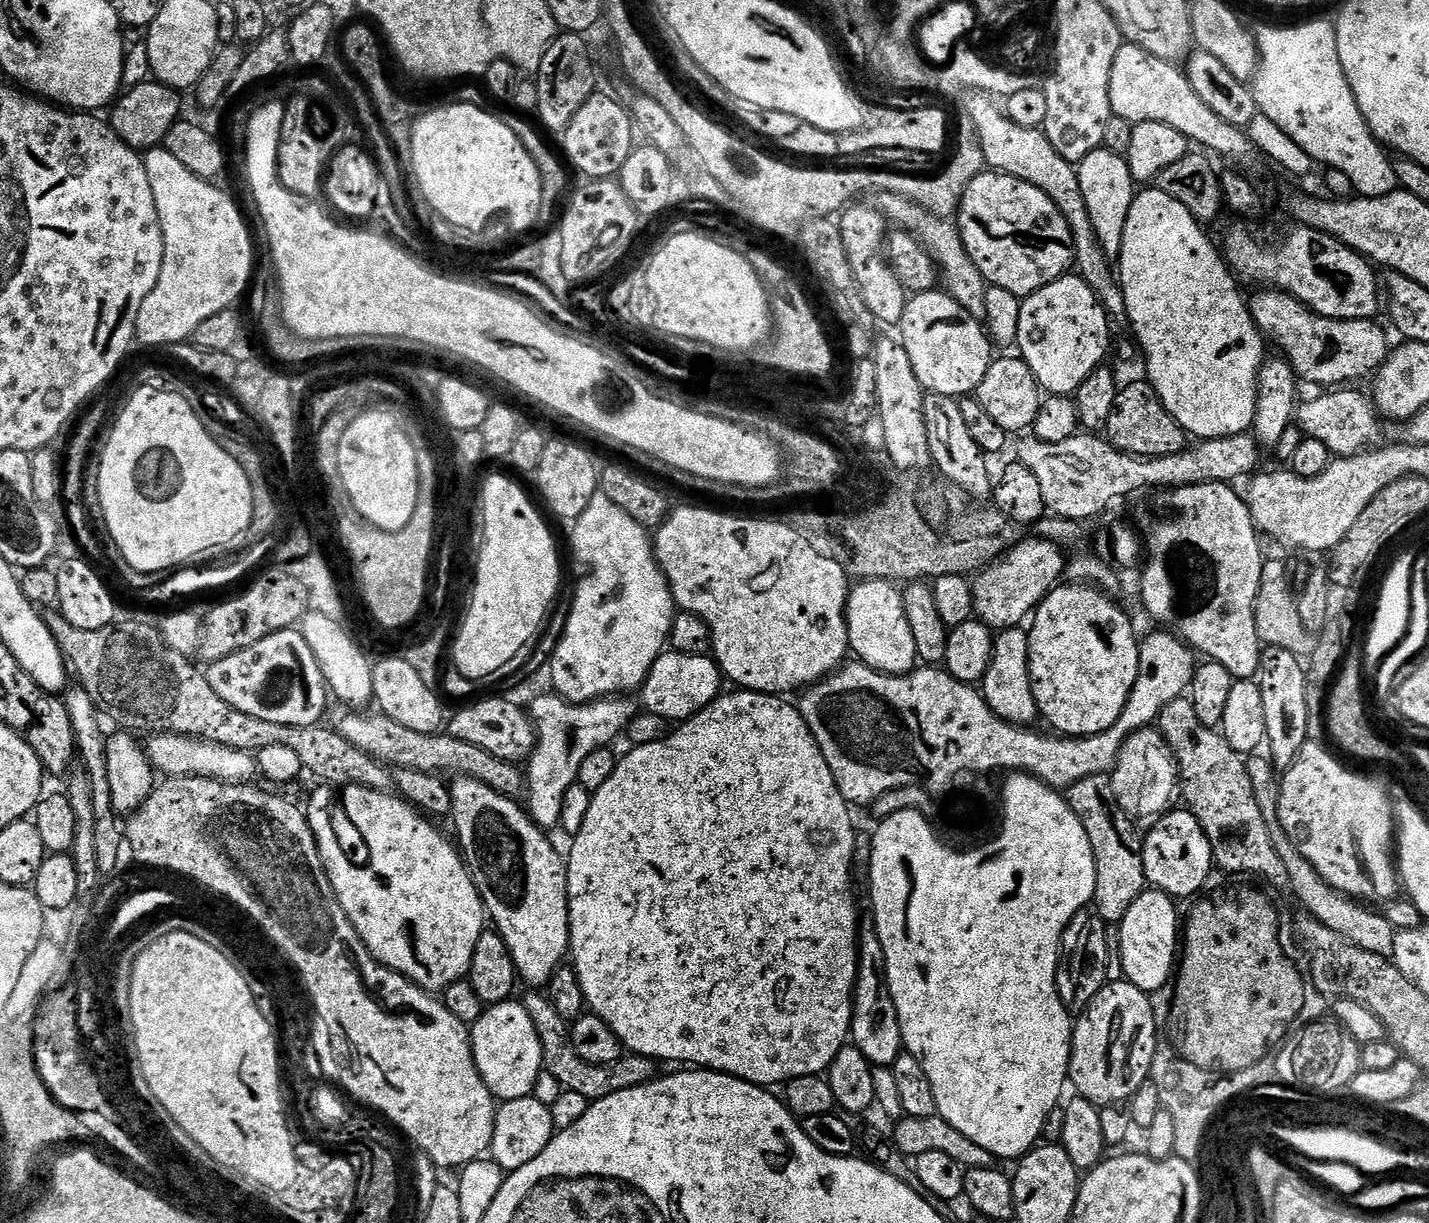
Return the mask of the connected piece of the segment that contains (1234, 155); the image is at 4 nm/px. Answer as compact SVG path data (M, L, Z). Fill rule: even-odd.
M1121 43L1118 55L1114 58L1114 70L1110 70L1110 106L1113 116L1126 118L1133 125L1162 122L1165 126L1174 126L1174 130L1178 130L1178 134L1182 134L1193 145L1209 153L1217 152L1241 164L1236 165L1241 169L1258 167L1262 157L1247 131L1230 126L1230 122L1218 118L1218 114L1214 114L1214 110L1210 110L1210 106L1198 98L1187 75L1176 68L1179 67L1173 61L1158 58L1142 50L1142 46Z

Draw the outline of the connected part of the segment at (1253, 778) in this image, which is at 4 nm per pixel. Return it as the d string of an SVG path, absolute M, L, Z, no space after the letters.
M1256 754L1247 761L1247 766L1250 782L1254 786L1254 798L1258 802L1258 810L1262 810L1262 818L1266 818L1266 830L1270 830L1274 850L1278 850L1278 858L1282 858L1282 862L1286 866L1288 884L1300 895L1300 900L1304 903L1303 911L1309 916L1316 916L1327 928L1334 930L1339 936L1345 937L1354 946L1376 952L1379 956L1391 957L1397 930L1393 928L1386 916L1340 892L1335 892L1320 877L1318 870L1314 870L1314 866L1310 866L1310 862L1306 862L1306 858L1302 858L1300 851L1292 845L1290 838L1285 834L1284 827L1280 825L1278 818L1280 780L1277 769L1272 767L1271 760Z

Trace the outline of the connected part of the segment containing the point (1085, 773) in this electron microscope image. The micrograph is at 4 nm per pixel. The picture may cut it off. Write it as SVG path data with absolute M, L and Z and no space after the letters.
M1167 630L1155 631L1140 640L1138 678L1118 722L1114 722L1110 730L1093 736L1043 736L1035 732L1035 727L1006 722L990 710L973 685L964 684L940 666L920 666L904 676L891 676L874 670L869 664L848 662L803 689L798 707L822 750L822 758L826 758L826 766L830 766L830 774L834 774L834 782L838 782L838 790L852 806L870 806L882 794L902 786L918 784L930 792L944 785L951 774L961 768L1000 768L1000 765L1033 768L1044 784L1066 790L1074 782L1082 782L1082 778L1111 773L1126 738L1155 725L1165 706L1189 691L1192 675L1198 667L1193 649Z

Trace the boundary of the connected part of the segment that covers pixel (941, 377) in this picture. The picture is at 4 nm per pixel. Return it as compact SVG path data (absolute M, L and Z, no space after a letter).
M943 290L915 293L902 314L898 332L906 354L910 354L910 366L918 374L918 382L929 393L957 398L975 393L994 359L994 344L985 325Z

